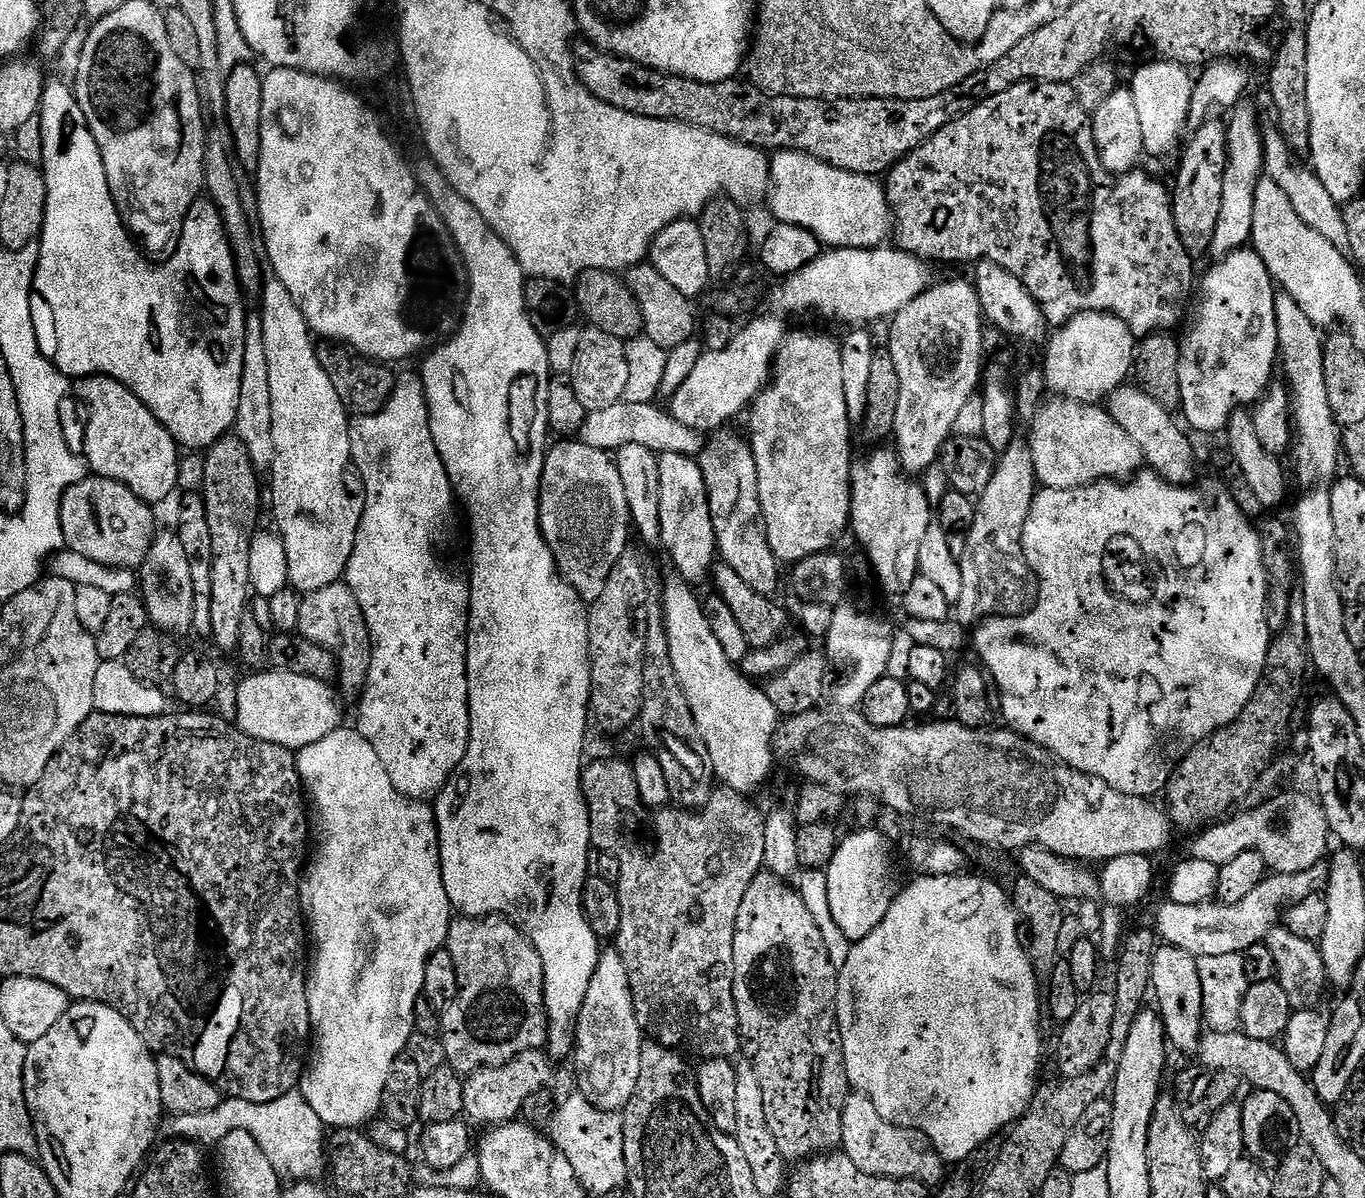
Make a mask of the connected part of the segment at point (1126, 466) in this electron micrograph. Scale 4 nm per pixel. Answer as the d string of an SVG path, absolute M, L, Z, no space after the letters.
M1071 399L1069 404L1052 404L1052 408L1044 408L1044 416L1036 420L1036 472L1035 479L1040 479L1041 485L1058 487L1060 485L1085 484L1087 481L1102 480L1113 475L1110 470L1102 470L1102 462L1108 456L1122 456L1122 474L1133 467L1134 458L1138 456L1137 446L1130 440L1123 429L1113 423L1107 411L1099 407L1089 406L1083 402Z

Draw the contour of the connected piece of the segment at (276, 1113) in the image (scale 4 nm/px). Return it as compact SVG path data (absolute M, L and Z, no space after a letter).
M299 1091L288 1092L278 1099L264 1104L252 1104L241 1098L224 1098L220 1104L207 1112L190 1116L168 1116L162 1121L162 1132L168 1140L191 1141L200 1146L223 1143L225 1137L235 1133L234 1121L243 1120L243 1128L254 1136L266 1136L275 1142L283 1166L293 1174L293 1179L307 1177L308 1162L322 1142L323 1120L320 1119Z

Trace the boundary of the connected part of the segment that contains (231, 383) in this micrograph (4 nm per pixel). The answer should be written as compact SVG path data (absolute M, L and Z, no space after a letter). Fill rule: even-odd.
M48 96L48 100L39 97L40 152L44 156L42 171L47 192L45 194L44 228L41 230L40 260L36 264L30 310L40 351L45 357L52 356L57 370L72 380L80 380L83 376L109 376L110 379L125 384L144 403L145 410L161 424L159 427L168 432L181 449L201 448L201 450L207 450L216 441L227 437L233 431L231 430L232 423L238 420L240 406L240 381L237 373L232 373L232 368L228 365L228 352L224 349L224 343L229 343L230 340L229 309L225 305L220 305L224 296L220 293L220 280L215 276L216 264L212 261L216 256L216 242L212 238L211 230L196 217L197 215L190 215L183 224L183 231L174 251L167 257L168 264L156 266L156 276L196 276L196 280L192 280L192 284L196 284L196 288L192 288L192 296L156 296L156 292L152 292L152 288L136 288L136 284L132 284L132 276L148 276L148 272L141 270L139 263L130 264L129 250L133 241L130 239L128 230L122 225L117 210L113 208L112 201L107 196L106 174L104 174L104 164L102 164L99 150L96 148L92 134L85 126L75 128L71 118L68 117L70 114L73 115L73 112L73 96Z

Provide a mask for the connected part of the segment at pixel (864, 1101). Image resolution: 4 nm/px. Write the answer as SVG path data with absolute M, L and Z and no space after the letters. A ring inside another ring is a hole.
M853 1091L852 1096L848 1096L844 1100L844 1105L839 1105L838 1116L840 1112L840 1140L844 1155L850 1158L850 1162L854 1162L854 1166L858 1166L858 1170L869 1172L875 1176L891 1176L899 1178L899 1176L916 1176L920 1172L920 1152L912 1145L913 1137L909 1135L905 1129L897 1128L896 1125L886 1122L886 1118L882 1118L882 1114L878 1114L878 1110L874 1110L874 1102L870 1102L870 1098L866 1098L864 1093Z

